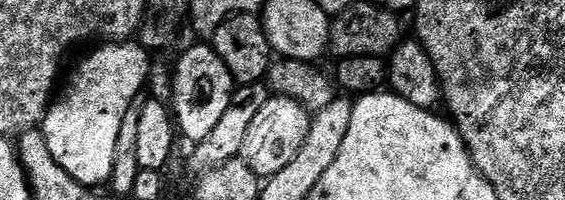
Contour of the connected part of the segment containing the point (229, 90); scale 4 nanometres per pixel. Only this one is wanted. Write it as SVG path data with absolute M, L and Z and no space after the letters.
M213 45L194 46L191 50L184 51L182 59L178 62L178 67L174 70L174 102L172 101L172 114L176 119L176 126L181 137L183 134L184 137L191 138L191 143L194 144L202 142L204 136L208 136L208 132L212 132L212 128L216 128L220 116L224 116L224 112L228 112L235 94L234 78L228 72L224 60L220 60L220 56L214 51Z

